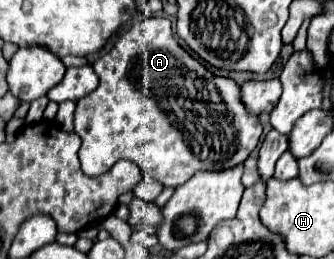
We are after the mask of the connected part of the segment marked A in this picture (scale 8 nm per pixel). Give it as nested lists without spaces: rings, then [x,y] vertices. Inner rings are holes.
[[[153,16],[135,24],[93,64],[93,70],[99,76],[99,86],[83,96],[75,108],[75,132],[83,140],[79,160],[83,172],[89,176],[99,176],[117,160],[129,158],[139,164],[145,176],[163,186],[179,186],[197,170],[225,170],[241,164],[259,142],[263,130],[261,122],[243,108],[235,80],[213,76],[187,50],[183,50],[173,36],[169,18]]]

